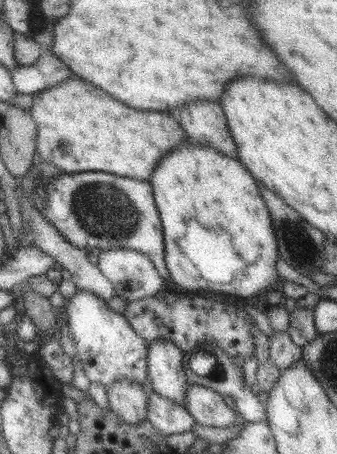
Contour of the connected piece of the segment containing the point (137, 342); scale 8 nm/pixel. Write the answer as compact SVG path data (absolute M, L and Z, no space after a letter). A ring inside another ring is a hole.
M76 290L67 301L66 325L86 377L104 387L120 378L142 385L147 380L148 346L147 342L132 330L128 320L120 312L110 310L106 301L92 292Z

